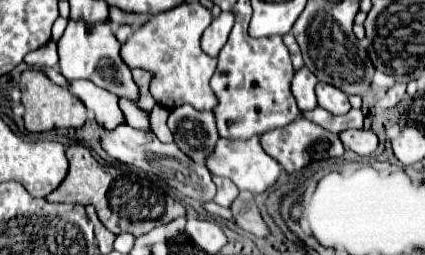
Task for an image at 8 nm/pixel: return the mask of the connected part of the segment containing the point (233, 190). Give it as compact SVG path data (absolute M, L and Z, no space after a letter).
M213 178L213 182L217 182L217 198L215 198L215 202L229 208L233 204L233 200L237 198L237 194L239 194L237 186L233 186L233 182L229 182L227 178L225 180L223 178Z

